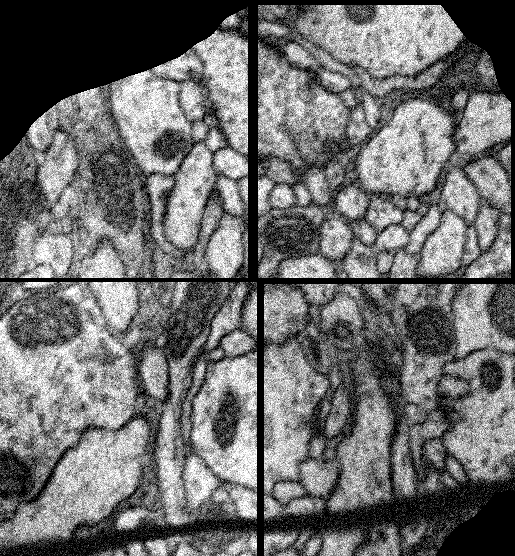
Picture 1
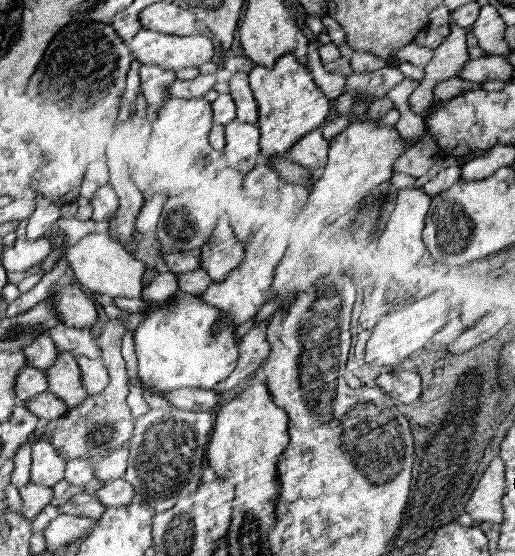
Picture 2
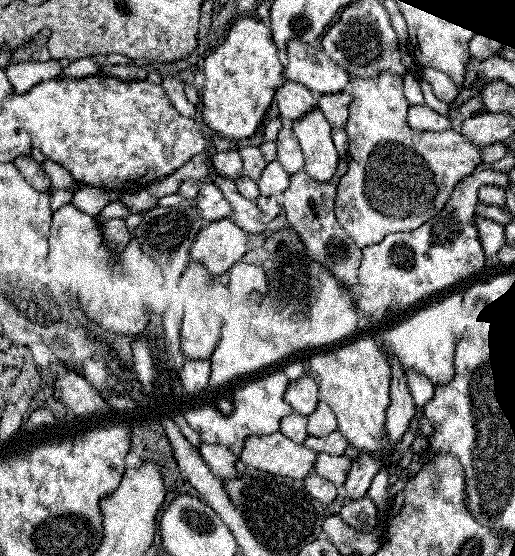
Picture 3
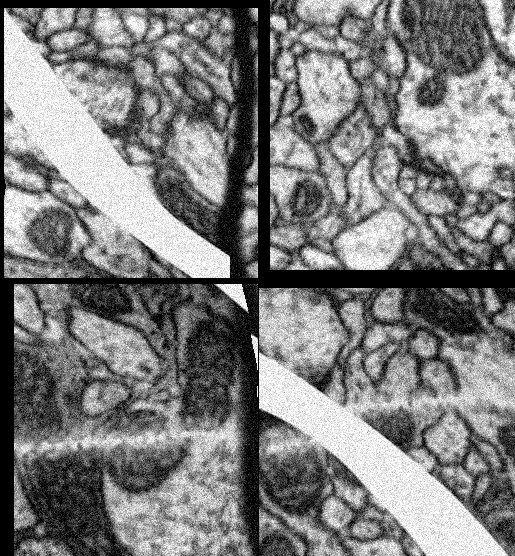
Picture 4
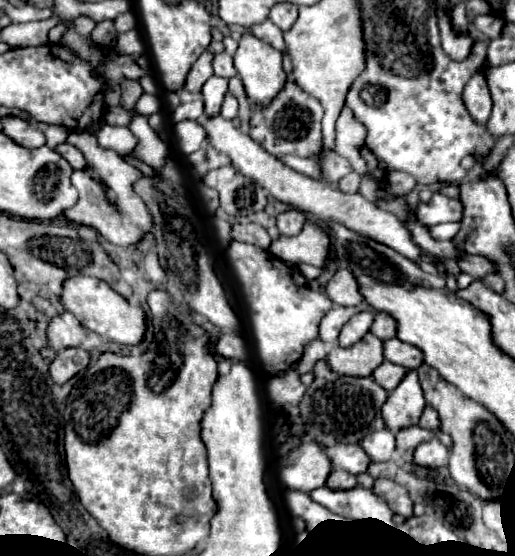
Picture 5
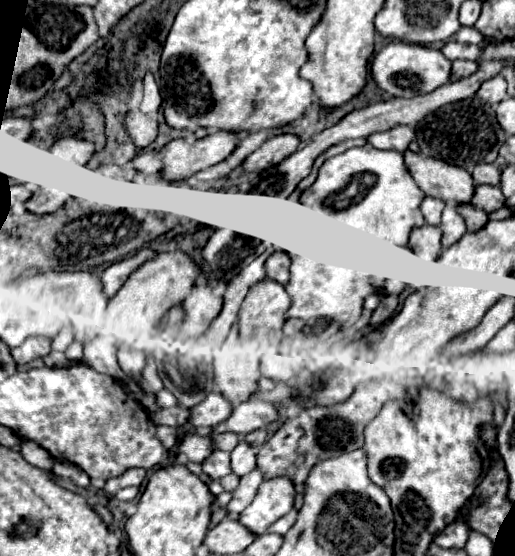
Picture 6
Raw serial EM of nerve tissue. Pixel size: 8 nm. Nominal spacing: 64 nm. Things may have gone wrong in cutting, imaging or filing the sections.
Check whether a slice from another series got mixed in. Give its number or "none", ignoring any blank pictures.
none

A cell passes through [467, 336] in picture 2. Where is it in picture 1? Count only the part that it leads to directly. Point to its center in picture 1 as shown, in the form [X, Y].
[39, 136]

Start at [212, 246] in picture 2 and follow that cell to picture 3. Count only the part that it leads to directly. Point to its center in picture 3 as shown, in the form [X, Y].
[223, 243]

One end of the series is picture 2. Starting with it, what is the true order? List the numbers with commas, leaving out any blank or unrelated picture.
2, 4, 5, 1, 6, 3

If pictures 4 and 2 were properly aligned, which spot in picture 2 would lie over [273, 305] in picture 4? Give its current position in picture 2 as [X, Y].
[190, 316]

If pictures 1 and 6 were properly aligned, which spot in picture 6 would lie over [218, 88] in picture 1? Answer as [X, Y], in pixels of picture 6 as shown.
[30, 383]

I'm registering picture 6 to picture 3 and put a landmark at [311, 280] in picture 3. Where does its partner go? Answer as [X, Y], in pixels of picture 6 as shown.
[327, 391]

